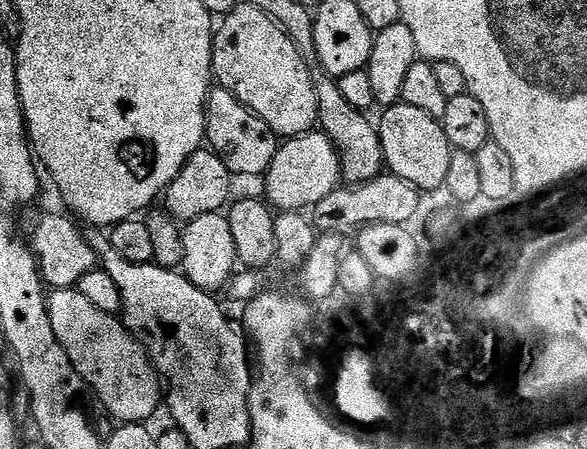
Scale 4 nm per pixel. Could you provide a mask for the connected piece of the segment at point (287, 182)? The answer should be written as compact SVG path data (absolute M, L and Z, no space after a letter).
M323 132L300 134L279 143L267 174L263 175L267 201L280 212L304 212L341 185L340 153Z

